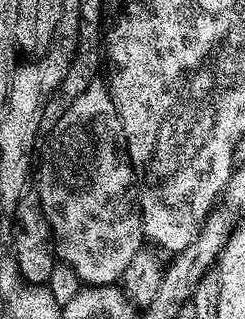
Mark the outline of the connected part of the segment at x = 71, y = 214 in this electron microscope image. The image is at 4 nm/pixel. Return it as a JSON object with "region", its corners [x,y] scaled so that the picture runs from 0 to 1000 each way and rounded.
{"region":[[[392,251],[245,364],[253,420],[237,420],[237,483],[220,483],[220,520],[188,533],[188,571],[147,589],[180,677],[220,743],[220,781],[249,831],[261,831],[355,897],[457,897],[494,875],[506,840],[584,781],[584,699],[567,661],[510,646],[522,589],[543,580],[551,539],[514,480],[514,436],[498,426],[498,392],[441,292],[429,254]]]}

